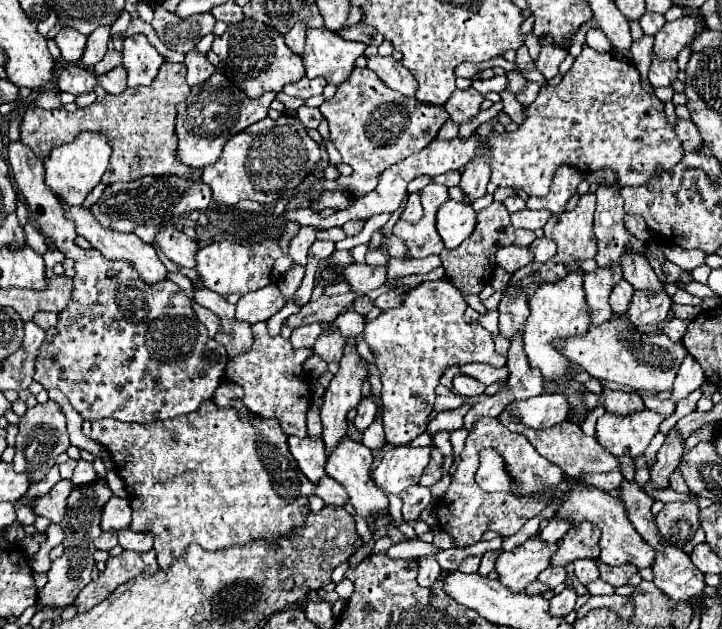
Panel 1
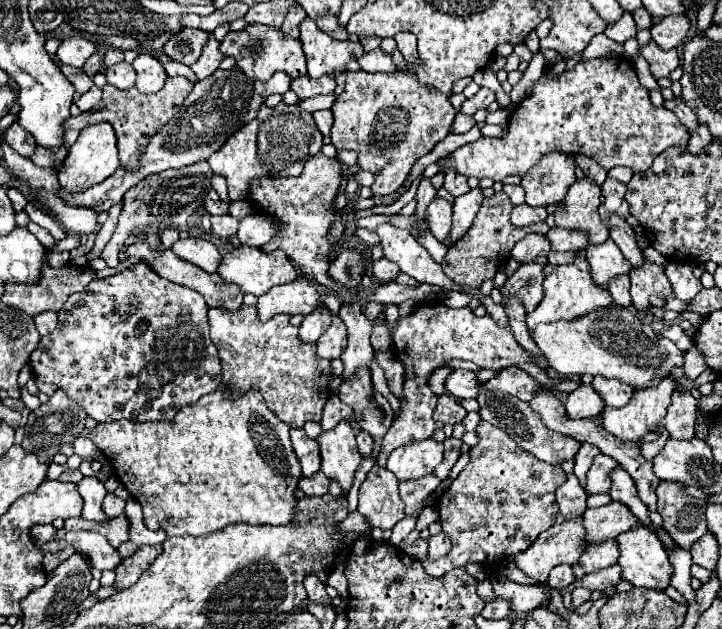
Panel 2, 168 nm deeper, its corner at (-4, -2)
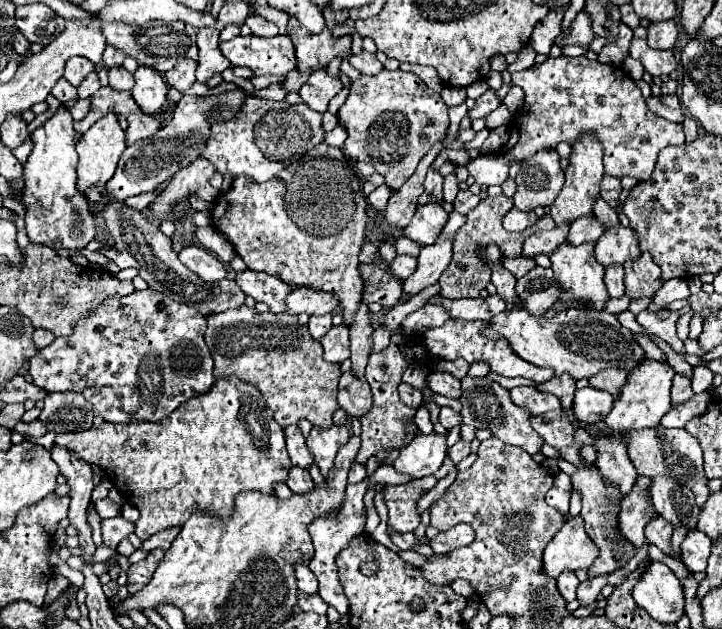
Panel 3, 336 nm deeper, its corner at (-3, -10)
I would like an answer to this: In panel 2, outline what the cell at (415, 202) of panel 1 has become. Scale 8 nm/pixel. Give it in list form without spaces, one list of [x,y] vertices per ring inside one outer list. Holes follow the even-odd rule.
[[[422,178],[418,192],[416,192],[416,200],[418,200],[416,214],[426,214],[426,208],[434,198],[436,198],[436,188],[430,184],[430,178]]]

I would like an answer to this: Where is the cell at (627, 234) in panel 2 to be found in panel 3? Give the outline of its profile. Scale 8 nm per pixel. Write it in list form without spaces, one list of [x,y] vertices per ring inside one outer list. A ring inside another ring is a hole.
[[[597,198],[595,216],[597,216],[599,222],[605,226],[605,230],[619,226],[619,216],[617,216],[617,212],[615,212],[611,206],[607,206],[607,202],[603,202],[601,198]]]

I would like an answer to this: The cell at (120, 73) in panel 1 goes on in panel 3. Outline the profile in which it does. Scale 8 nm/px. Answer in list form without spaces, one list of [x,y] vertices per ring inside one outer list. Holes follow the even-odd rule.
[[[113,66],[109,70],[109,86],[123,92],[133,90],[133,74],[129,74],[123,66]]]

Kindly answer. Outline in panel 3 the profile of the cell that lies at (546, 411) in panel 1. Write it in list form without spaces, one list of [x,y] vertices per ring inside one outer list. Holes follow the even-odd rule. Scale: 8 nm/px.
[[[587,386],[587,388],[575,392],[573,414],[581,424],[599,426],[611,412],[611,406],[613,406],[613,398],[609,394]]]

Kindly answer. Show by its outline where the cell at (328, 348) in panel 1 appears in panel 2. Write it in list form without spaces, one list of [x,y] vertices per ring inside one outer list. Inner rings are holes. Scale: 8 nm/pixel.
[[[334,316],[330,328],[318,340],[318,356],[334,360],[344,352],[344,346],[346,346],[346,326],[338,316]]]

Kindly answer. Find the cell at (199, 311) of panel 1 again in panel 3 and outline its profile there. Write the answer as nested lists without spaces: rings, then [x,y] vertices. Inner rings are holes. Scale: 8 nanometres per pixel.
[[[245,304],[221,314],[207,316],[205,342],[215,360],[215,378],[237,376],[243,382],[259,386],[261,396],[273,410],[273,418],[281,428],[299,424],[307,418],[313,428],[327,430],[333,426],[331,416],[339,408],[337,382],[339,364],[329,364],[321,356],[321,344],[315,342],[307,326],[301,326],[291,314],[259,314]]]

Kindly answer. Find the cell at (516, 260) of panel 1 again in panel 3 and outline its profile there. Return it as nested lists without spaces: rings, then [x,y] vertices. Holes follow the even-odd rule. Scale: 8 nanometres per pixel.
[[[557,226],[557,228],[549,230],[549,232],[531,234],[531,236],[525,240],[525,246],[523,246],[521,256],[535,258],[537,254],[547,254],[547,256],[553,254],[555,248],[565,242],[567,230],[569,230],[569,226]]]

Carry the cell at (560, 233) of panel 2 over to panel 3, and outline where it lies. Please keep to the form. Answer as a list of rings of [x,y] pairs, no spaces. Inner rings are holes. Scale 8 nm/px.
[[[595,216],[593,218],[581,218],[581,220],[575,220],[571,224],[569,234],[567,234],[567,244],[579,246],[579,244],[585,244],[585,242],[597,242],[603,232],[605,230]]]

